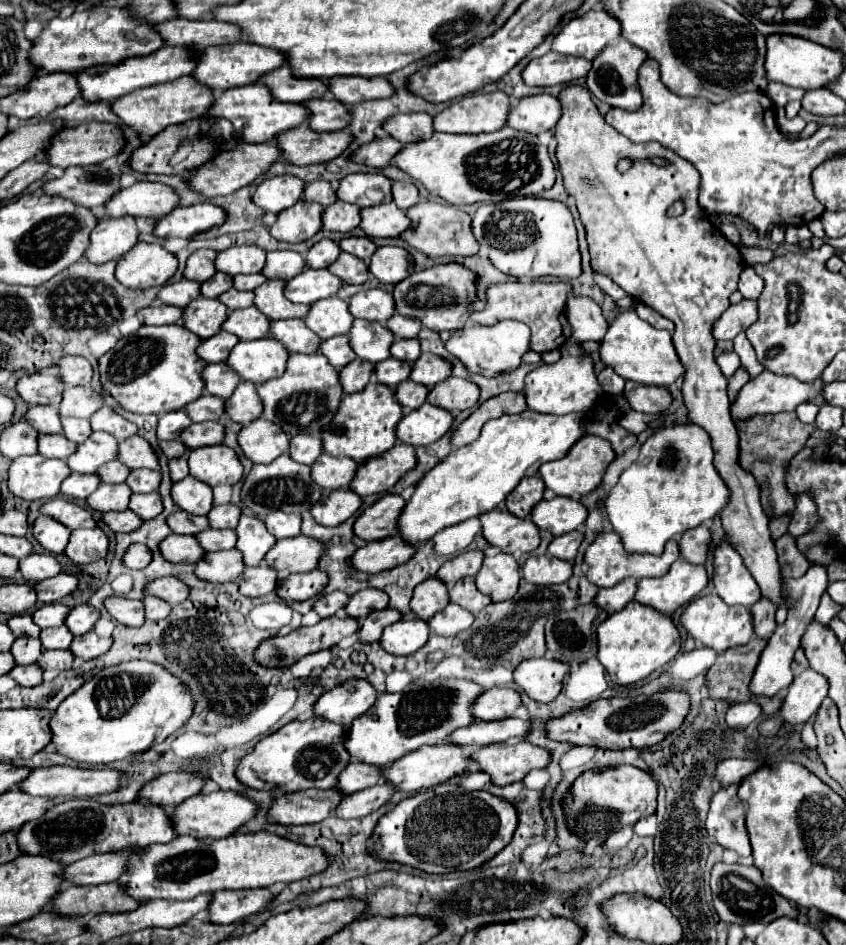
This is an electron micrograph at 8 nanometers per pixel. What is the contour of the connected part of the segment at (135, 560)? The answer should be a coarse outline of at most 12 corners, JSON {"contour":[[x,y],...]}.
{"contour":[[132,544],[124,552],[124,566],[146,568],[152,560],[144,544]]}

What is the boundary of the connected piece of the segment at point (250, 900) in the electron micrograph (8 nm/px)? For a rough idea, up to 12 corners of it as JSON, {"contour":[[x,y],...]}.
{"contour":[[264,890],[216,892],[208,922],[232,924],[264,910],[274,894]]}

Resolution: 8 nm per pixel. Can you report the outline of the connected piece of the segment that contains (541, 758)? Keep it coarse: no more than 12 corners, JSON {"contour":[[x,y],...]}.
{"contour":[[530,742],[484,746],[470,754],[496,786],[520,782],[550,762]]}

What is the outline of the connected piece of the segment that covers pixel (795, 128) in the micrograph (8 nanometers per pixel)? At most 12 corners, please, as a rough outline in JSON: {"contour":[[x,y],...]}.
{"contour":[[778,110],[778,126],[784,132],[798,134],[806,122],[800,116],[788,120],[784,110]]}

